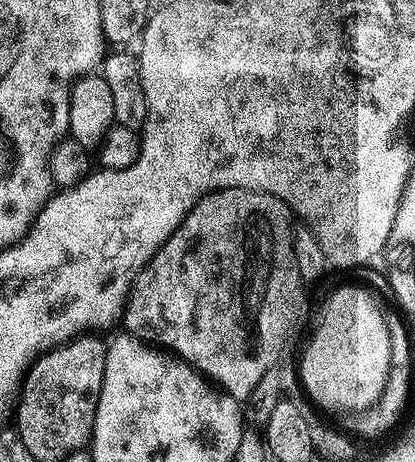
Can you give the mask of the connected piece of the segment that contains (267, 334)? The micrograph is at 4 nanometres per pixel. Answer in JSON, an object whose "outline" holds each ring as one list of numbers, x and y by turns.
{"outline":[[222,189,221,191,209,191,186,213,186,217,174,229,174,233,154,253,154,257,138,273,133,281,132,288,128,294,128,302,124,304,122,316,122,327,127,334,138,337,145,341,151,341,169,352,175,353,184,362,196,368,201,375,207,377,220,390,235,399,247,401,254,393,254,385,262,381,262,376,277,366,280,354,288,343,288,338,296,331,296,326,304,319,308,311,308,299,304,296,306,284,298,273,298,261,294,261,294,249,292,248,292,232,294,230,294,216,292,210,278,197,261,191,250,189]]}

